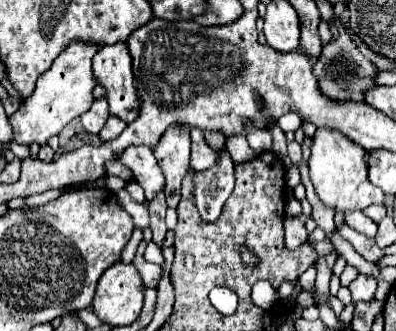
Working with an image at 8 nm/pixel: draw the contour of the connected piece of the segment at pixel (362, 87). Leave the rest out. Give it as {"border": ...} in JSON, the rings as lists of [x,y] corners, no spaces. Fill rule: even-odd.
{"border":[[[335,19],[335,27],[339,29],[339,37],[323,45],[319,59],[313,63],[315,77],[319,79],[319,89],[323,95],[331,95],[331,99],[355,99],[357,103],[363,103],[367,91],[377,87],[375,77],[379,75],[379,69],[367,57],[363,57],[361,51],[357,51],[357,45],[341,19]]]}

